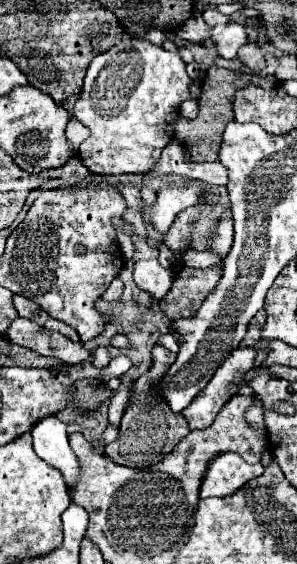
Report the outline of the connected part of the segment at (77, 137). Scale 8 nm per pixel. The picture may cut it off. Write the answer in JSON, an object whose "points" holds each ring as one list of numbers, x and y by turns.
{"points":[[70,118,68,128,66,128,66,136,74,144,74,148,76,148,80,142,84,142,90,136,90,130,84,124,80,124,76,118]]}

